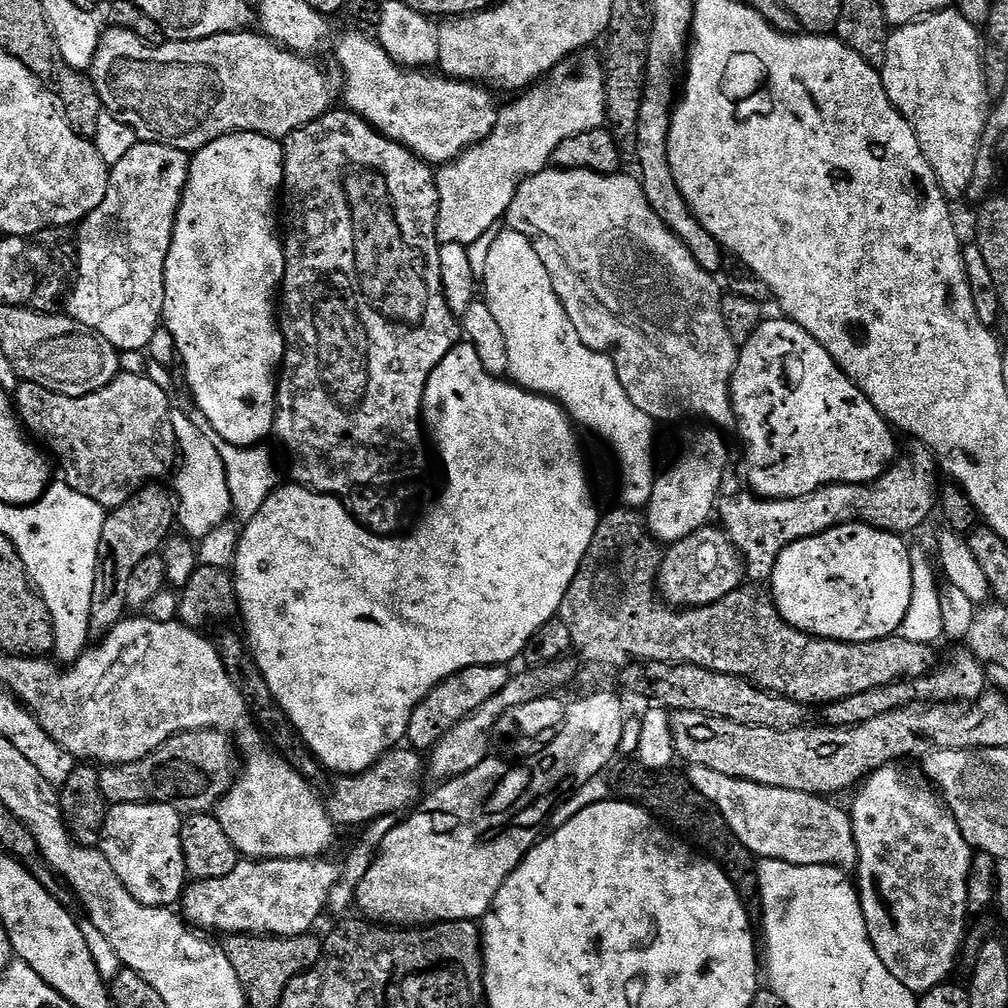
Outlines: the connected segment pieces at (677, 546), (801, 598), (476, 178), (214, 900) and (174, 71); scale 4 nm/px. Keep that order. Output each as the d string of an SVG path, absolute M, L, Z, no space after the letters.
M705 526L667 545L660 562L658 591L661 600L677 610L701 608L726 598L726 594L741 588L745 580L744 560L729 542L728 535L719 527Z
M840 524L822 534L807 536L786 546L786 550L782 550L782 554L774 566L774 574L770 581L770 595L776 602L777 610L790 626L808 633L809 636L820 636L823 640L841 640L847 644L857 644L858 642L885 640L888 636L897 635L902 626L902 618L906 618L906 610L910 610L910 586L912 585L912 554L909 545L904 545L904 540L903 535L895 532L883 532L872 528L869 524Z
M603 67L588 68L581 76L572 76L569 80L560 80L552 89L540 89L540 86L533 87L527 94L520 94L515 97L513 104L508 104L499 109L496 117L496 125L494 130L485 140L481 140L472 148L465 150L456 160L443 165L436 172L436 189L438 190L438 218L436 219L436 238L441 244L462 244L469 245L478 242L478 238L482 238L482 234L486 234L486 230L490 230L490 226L500 224L508 215L508 207L510 202L514 202L514 194L518 190L518 186L526 179L534 174L544 171L545 168L552 164L552 155L554 150L558 150L558 145L566 142L566 138L574 138L574 134L586 134L586 130L594 130L595 128L605 127L608 118L608 107L606 106L606 94L604 93L604 70Z
M241 859L226 878L192 880L178 904L193 929L205 933L246 936L303 936L311 933L316 919L328 908L330 890L340 880L339 863L314 860Z
M109 27L101 35L98 42L98 50L90 69L90 75L92 77L92 84L100 95L101 105L110 115L116 116L123 124L130 126L130 130L134 130L137 141L145 144L165 144L174 150L182 150L189 154L195 154L195 152L202 150L210 142L235 132L253 132L254 134L262 134L263 136L270 136L274 140L283 141L285 136L290 135L294 130L298 130L302 125L314 122L328 112L333 111L335 104L332 103L338 100L338 92L337 89L336 92L332 89L331 78L312 61L312 58L298 52L287 51L256 30L223 32L217 36L202 38L201 40L173 40L154 46L146 44L142 37L135 36L128 29Z

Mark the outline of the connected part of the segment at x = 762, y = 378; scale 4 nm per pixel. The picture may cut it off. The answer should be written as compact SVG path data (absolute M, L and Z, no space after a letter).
M765 319L758 326L758 330L754 330L754 334L740 348L740 357L732 375L732 409L736 411L738 433L740 432L745 446L748 447L747 487L755 495L769 500L793 500L819 488L825 488L828 484L869 484L878 479L898 455L896 440L892 437L893 429L878 409L868 401L866 394L862 394L860 387L836 365L832 355L810 333L802 330L802 326L798 326L792 320L779 319Z

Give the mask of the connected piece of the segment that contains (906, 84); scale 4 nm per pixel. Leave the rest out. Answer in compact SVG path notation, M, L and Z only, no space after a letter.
M955 7L933 12L923 20L889 31L886 58L879 69L890 102L910 122L920 149L930 162L934 174L950 202L964 200L974 178L974 166L984 143L984 124L990 111L990 93L984 67L984 37L977 25L966 22Z

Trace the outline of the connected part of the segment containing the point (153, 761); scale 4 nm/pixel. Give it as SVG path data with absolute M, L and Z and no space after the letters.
M202 728L170 737L138 762L109 764L99 773L100 789L109 805L169 804L181 814L208 814L237 779L238 749L227 732Z

